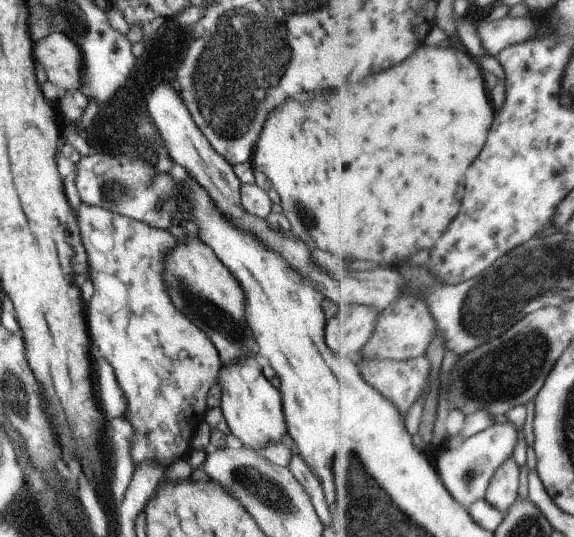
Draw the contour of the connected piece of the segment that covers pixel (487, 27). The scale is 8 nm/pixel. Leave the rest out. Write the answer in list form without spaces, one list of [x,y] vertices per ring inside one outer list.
[[[507,16],[497,21],[483,22],[479,25],[479,33],[483,37],[485,49],[497,58],[503,49],[527,41],[537,31],[537,27],[539,23],[533,19],[511,19]]]

